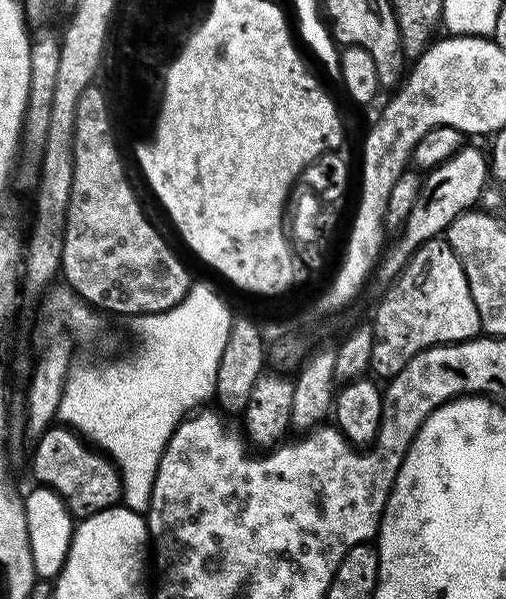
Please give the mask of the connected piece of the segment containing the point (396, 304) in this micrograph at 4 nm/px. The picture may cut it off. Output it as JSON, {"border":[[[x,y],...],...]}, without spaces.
{"border":[[[436,238],[422,244],[404,266],[403,273],[396,280],[390,281],[388,288],[391,289],[384,294],[383,301],[375,308],[375,320],[371,324],[373,354],[370,371],[376,372],[376,377],[395,377],[417,353],[427,348],[436,348],[438,344],[460,344],[480,335],[483,323],[481,314],[477,314],[477,302],[473,302],[465,270],[447,239]]]}

